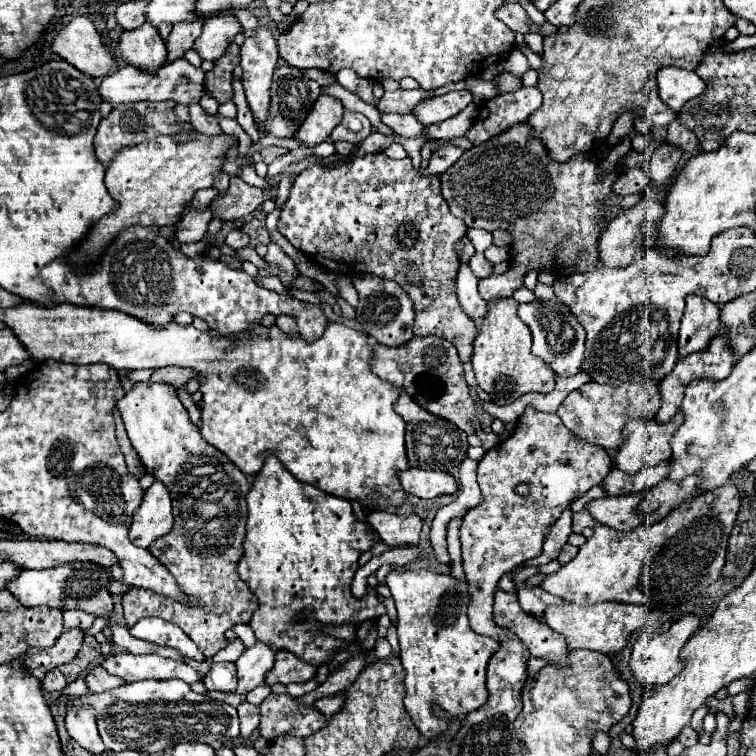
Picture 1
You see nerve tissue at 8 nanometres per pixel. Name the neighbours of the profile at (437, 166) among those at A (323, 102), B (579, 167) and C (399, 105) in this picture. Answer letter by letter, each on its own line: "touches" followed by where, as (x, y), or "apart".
A: apart
B: touches (454, 163)
C: apart

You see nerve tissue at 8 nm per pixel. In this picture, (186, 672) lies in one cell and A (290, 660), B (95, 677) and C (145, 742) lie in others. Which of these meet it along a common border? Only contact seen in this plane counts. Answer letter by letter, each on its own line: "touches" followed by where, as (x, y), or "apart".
A: apart
B: touches (111, 673)
C: touches (160, 679)

